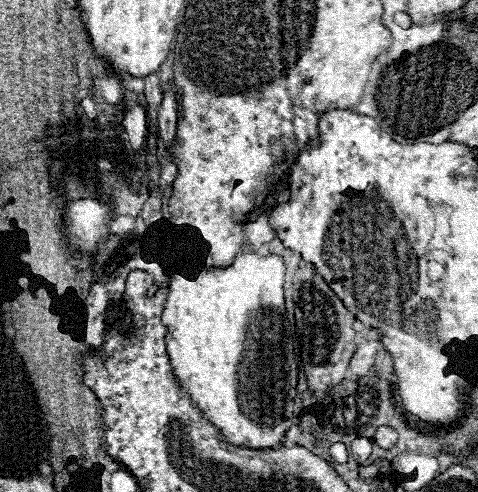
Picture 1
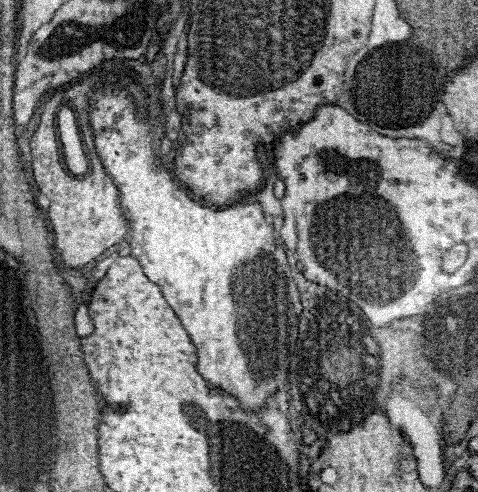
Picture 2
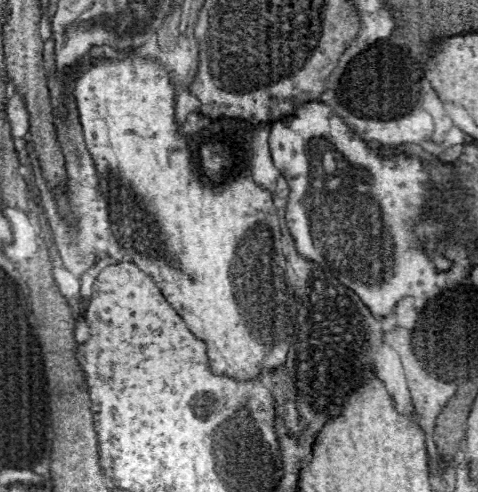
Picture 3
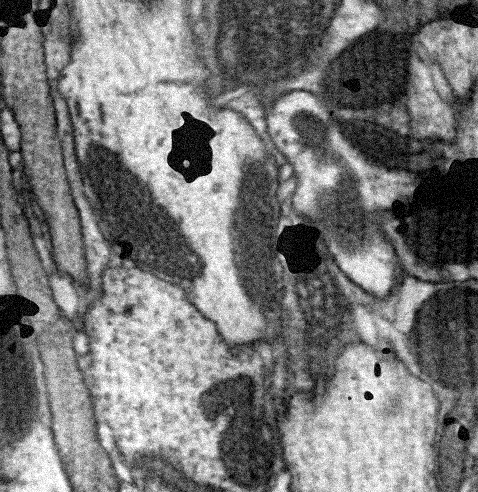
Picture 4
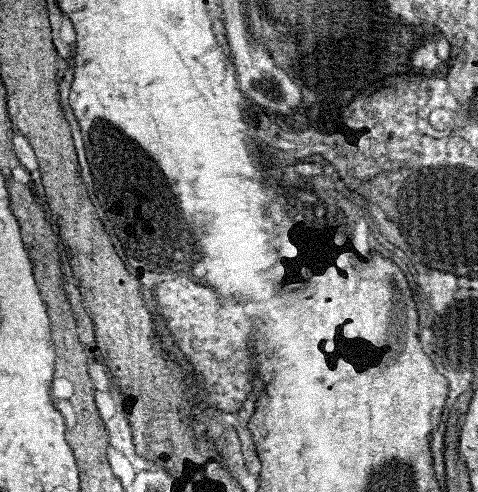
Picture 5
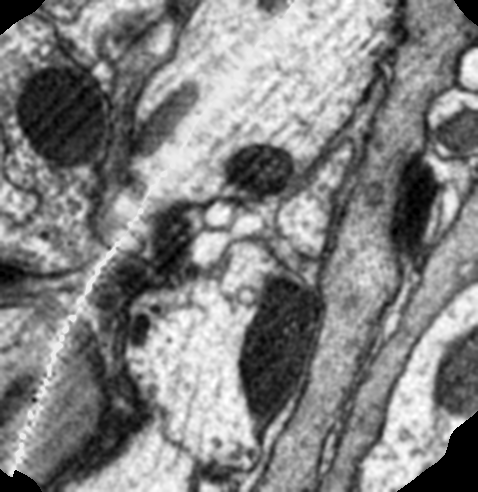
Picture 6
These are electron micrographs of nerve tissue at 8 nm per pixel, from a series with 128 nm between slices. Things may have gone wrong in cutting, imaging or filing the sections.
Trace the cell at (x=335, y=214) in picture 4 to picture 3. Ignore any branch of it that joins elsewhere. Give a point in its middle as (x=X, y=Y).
(x=350, y=209)

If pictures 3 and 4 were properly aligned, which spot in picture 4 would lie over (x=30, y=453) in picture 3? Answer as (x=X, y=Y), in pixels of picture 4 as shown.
(x=35, y=443)

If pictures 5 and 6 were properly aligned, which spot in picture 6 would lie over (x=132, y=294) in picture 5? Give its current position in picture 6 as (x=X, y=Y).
(x=349, y=285)

